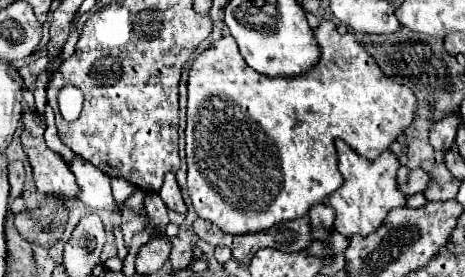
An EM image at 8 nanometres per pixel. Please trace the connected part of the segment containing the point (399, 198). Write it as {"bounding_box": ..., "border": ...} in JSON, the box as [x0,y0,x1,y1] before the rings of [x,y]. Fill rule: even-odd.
{"bounding_box":[326,140,406,236],"border":[[[342,140],[336,142],[336,150],[338,150],[338,168],[344,176],[344,186],[336,190],[330,198],[326,198],[326,204],[332,206],[336,212],[334,228],[344,236],[348,234],[368,236],[382,226],[390,210],[406,206],[406,194],[398,190],[396,182],[396,172],[400,168],[400,162],[390,150],[380,154],[380,158],[376,160],[366,160]]]}

